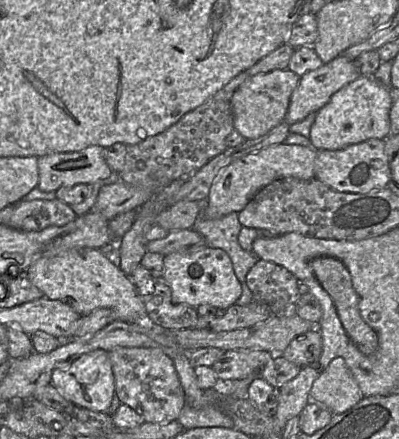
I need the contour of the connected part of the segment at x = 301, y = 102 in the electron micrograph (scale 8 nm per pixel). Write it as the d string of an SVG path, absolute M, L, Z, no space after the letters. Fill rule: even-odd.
M342 55L305 73L292 92L285 120L291 125L318 112L334 93L360 76L356 62Z

